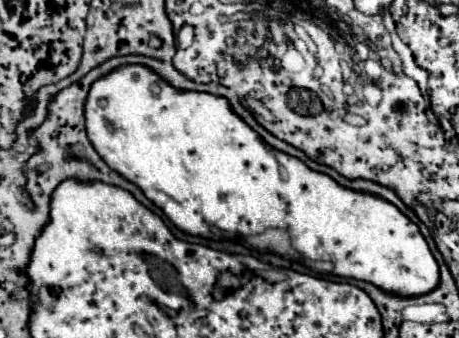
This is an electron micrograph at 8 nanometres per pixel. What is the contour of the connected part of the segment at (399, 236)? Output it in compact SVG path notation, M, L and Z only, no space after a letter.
M123 65L93 83L85 103L85 119L89 141L103 161L137 185L177 229L189 235L213 241L241 241L269 227L281 227L289 231L291 245L301 253L301 261L315 273L369 281L399 297L421 297L439 285L439 265L425 237L395 205L377 195L341 187L329 175L309 169L297 157L273 151L231 111L223 97L177 91L143 65Z

